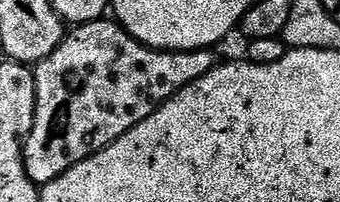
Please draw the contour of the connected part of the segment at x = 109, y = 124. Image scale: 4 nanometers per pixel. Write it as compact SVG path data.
M103 17L91 23L79 23L74 31L65 36L61 45L48 57L44 57L33 68L36 81L36 113L30 135L22 148L24 169L36 184L45 185L56 181L68 169L80 161L95 155L112 145L128 129L140 125L160 105L164 105L180 89L200 81L216 65L215 52L205 51L157 51L145 47L139 39L133 39L122 28L122 24L110 17Z

